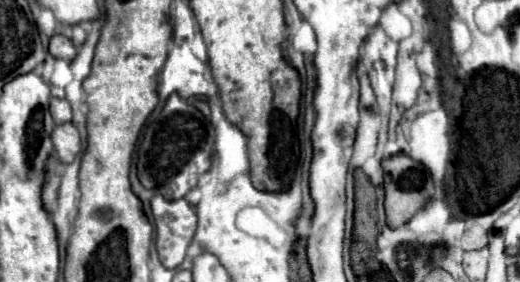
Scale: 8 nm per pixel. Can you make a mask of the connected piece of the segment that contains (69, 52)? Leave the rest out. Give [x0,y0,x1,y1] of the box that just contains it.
[49,34,75,60]

